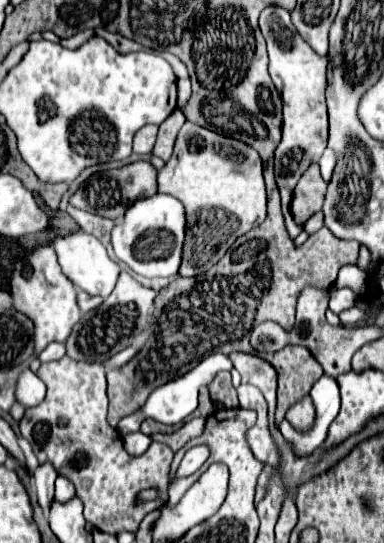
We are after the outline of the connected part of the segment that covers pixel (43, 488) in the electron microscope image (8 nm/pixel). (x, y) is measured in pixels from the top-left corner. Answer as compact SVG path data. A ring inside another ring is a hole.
M44 463L44 465L38 465L34 471L32 471L32 477L36 481L36 495L38 495L38 503L40 507L44 509L44 513L48 511L50 503L54 501L54 481L56 481L56 469L52 469L52 465Z

